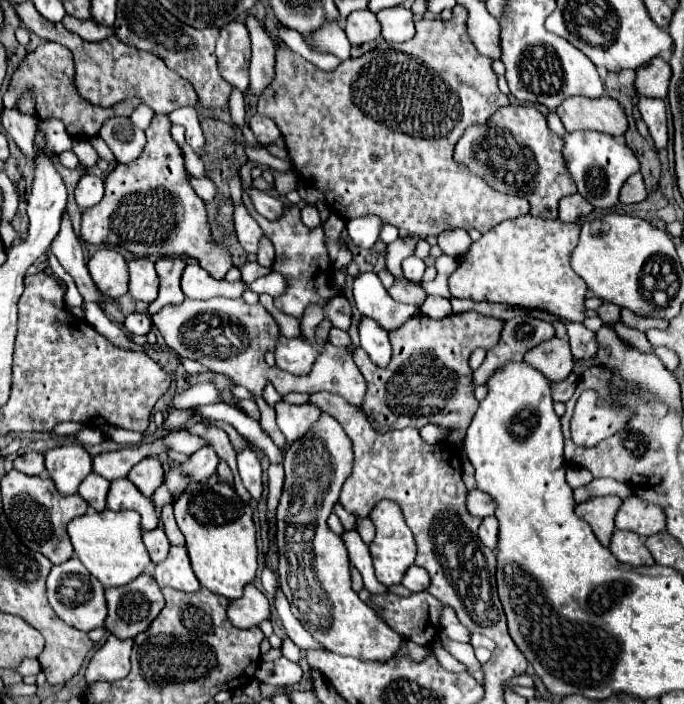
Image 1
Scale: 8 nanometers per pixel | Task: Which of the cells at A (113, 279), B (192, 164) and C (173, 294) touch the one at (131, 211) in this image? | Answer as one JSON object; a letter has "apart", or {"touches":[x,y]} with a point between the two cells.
{"A":{"touches":[112,247]},"B":{"touches":[183,161]},"C":{"touches":[170,256]}}

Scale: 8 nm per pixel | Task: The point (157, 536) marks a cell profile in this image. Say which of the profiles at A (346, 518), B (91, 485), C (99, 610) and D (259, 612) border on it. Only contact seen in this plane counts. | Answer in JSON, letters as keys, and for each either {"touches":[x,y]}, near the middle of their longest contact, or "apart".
{"A":"apart","B":"apart","C":"apart","D":"apart"}

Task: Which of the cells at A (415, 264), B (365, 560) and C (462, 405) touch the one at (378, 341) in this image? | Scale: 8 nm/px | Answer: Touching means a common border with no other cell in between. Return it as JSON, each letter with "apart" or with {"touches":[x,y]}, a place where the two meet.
{"A":"apart","B":"apart","C":{"touches":[371,360]}}

